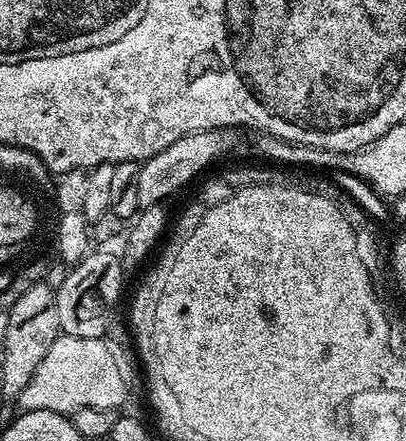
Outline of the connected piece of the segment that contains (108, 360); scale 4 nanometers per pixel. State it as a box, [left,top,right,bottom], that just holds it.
[18,335,128,414]

